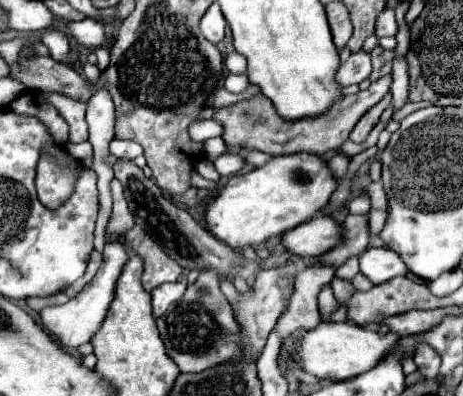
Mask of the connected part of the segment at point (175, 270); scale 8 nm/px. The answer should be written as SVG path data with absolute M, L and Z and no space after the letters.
M135 225L125 235L133 251L139 253L145 261L145 271L141 279L145 291L151 291L163 283L173 283L181 279L181 265L169 259L169 255L165 255L161 247L141 227Z

